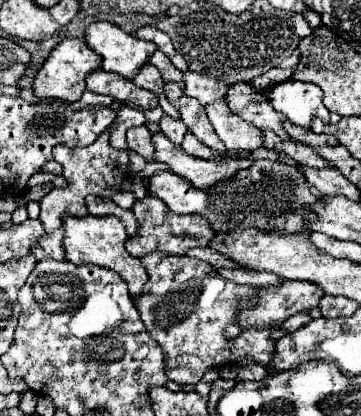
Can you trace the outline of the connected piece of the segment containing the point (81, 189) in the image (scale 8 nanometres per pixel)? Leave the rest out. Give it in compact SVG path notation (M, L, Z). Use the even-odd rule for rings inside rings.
M102 133L102 137L98 137L98 141L94 141L92 145L88 145L86 149L70 149L70 147L54 147L54 161L58 161L64 167L64 179L68 181L68 187L60 189L54 187L46 197L42 197L40 201L40 221L46 229L46 233L52 233L56 229L62 227L60 215L62 213L70 213L76 217L84 217L86 213L86 203L84 197L94 193L98 197L112 197L112 193L120 191L118 187L128 181L130 175L130 165L128 165L128 153L130 151L116 151L110 147L108 143L108 135L110 133Z

